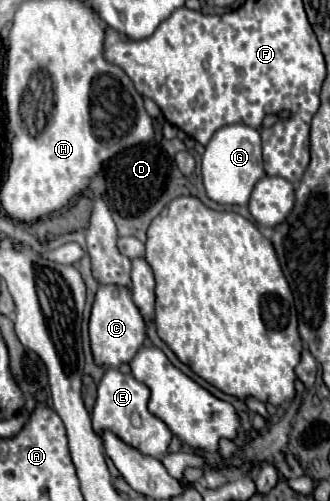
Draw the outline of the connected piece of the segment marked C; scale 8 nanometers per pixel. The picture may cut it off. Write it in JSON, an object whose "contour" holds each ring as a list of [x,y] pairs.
{"contour":[[[117,284],[99,286],[91,310],[89,320],[89,336],[91,336],[91,350],[93,358],[101,366],[119,368],[119,364],[129,362],[137,350],[145,342],[145,318],[133,302],[131,288],[119,288]]]}

